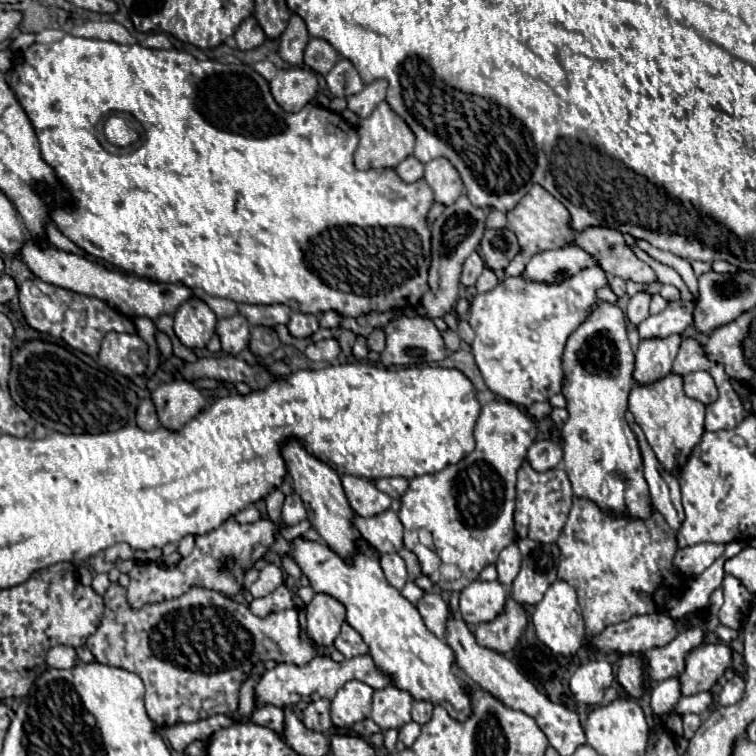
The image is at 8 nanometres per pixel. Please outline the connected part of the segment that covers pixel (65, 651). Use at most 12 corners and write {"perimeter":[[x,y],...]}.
{"perimeter":[[55,646],[47,654],[51,668],[73,668],[77,652]]}

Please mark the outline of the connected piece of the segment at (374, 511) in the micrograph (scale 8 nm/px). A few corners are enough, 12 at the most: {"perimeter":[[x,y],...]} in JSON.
{"perimeter":[[345,474],[341,482],[359,516],[391,508],[391,496],[371,480]]}

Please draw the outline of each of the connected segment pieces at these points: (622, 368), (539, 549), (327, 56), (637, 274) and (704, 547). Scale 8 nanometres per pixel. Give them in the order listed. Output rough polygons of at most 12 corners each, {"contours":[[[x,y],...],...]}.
{"contours":[[[599,302],[563,352],[563,464],[577,498],[647,518],[625,422],[635,356]],[[517,540],[523,562],[511,584],[521,606],[557,580],[559,548]],[[309,40],[305,64],[321,76],[337,64],[339,54],[329,42]],[[587,228],[571,246],[585,248],[609,274],[641,284],[657,282],[623,234]],[[725,544],[679,548],[673,562],[683,574],[707,570]]]}

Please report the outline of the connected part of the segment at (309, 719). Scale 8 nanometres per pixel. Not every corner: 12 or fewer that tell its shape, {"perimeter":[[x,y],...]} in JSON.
{"perimeter":[[321,698],[303,710],[303,724],[315,732],[333,726],[329,700]]}

